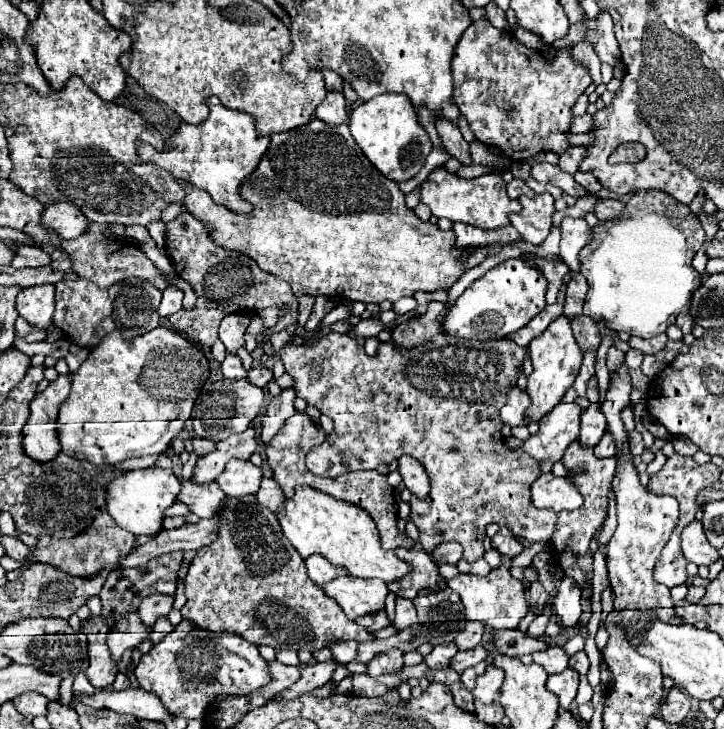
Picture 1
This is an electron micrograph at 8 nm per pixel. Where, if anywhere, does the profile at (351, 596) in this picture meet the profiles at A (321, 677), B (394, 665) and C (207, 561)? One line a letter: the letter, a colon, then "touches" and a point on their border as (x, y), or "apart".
A: apart
B: apart
C: touches (338, 605)

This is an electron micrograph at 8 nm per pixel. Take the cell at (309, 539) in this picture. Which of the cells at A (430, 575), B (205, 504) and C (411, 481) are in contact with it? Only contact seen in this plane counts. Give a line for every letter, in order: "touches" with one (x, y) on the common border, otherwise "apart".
A: touches (406, 562)
B: apart
C: apart

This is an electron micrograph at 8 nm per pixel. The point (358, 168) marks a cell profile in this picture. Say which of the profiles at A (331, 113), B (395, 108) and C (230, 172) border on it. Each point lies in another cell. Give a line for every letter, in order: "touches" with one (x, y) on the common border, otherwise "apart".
A: touches (330, 124)
B: touches (367, 158)
C: touches (240, 190)

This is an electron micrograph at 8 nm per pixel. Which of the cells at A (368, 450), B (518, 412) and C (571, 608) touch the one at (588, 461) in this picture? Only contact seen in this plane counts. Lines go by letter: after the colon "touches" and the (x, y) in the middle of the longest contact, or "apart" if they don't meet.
A: touches (554, 528)
B: apart
C: touches (574, 582)

